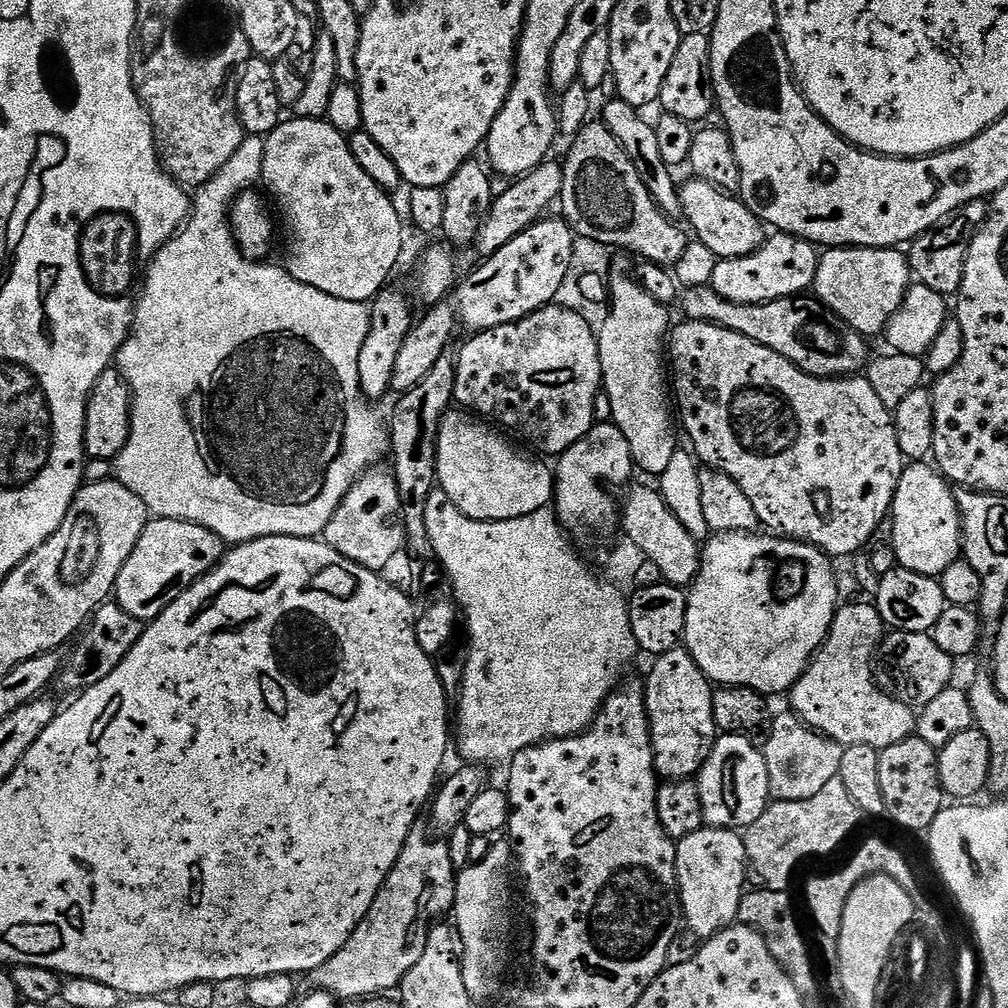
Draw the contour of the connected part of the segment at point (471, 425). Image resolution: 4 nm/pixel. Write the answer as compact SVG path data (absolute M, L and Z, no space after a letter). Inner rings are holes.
M464 410L445 413L437 436L439 491L445 492L462 514L475 520L522 518L549 507L554 500L553 469L540 460L523 456L510 441L499 436L501 433L495 427L487 426L492 427Z

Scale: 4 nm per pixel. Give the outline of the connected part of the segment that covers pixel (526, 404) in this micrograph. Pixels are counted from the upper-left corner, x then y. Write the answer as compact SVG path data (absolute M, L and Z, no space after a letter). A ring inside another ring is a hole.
M556 307L539 308L512 324L469 335L469 340L460 348L460 356L455 357L455 403L477 417L497 420L492 422L501 429L509 428L525 436L534 447L549 452L552 458L559 457L590 431L594 423L594 398L602 388L597 333L588 325L587 318L579 316L574 309Z

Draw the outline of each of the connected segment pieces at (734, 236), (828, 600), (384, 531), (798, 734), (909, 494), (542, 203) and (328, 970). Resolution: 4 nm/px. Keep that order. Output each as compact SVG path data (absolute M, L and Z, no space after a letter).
M688 178L688 181L679 185L682 206L680 207L683 219L688 219L687 227L696 231L696 236L713 252L713 257L725 260L726 258L742 258L754 254L761 248L766 239L765 225L744 204L743 200L735 195L723 192L716 185Z
M759 531L722 532L713 535L703 545L700 554L700 569L686 592L688 605L686 606L686 626L684 627L682 644L683 647L688 649L688 652L694 658L694 662L698 662L698 666L703 670L705 676L717 685L734 688L752 688L755 692L761 694L769 694L768 692L787 693L798 682L801 674L808 669L808 665L812 663L812 657L824 645L824 639L828 636L828 631L834 622L836 610L841 603L842 597L836 585L833 561L825 553L821 552L819 548L815 548L812 544L803 544L800 540L781 538L776 534L760 535Z
M373 466L353 484L346 498L342 498L338 510L334 510L334 518L326 522L322 539L338 550L342 558L350 558L350 562L380 573L395 553L405 549L404 527L397 519L400 515L399 492L393 473L387 467Z
M785 710L771 721L768 734L762 744L766 774L770 778L770 797L773 801L802 802L814 798L825 787L826 782L837 779L842 766L845 745L816 729L808 727L795 712Z
M912 462L900 476L890 513L894 522L893 540L896 563L901 568L923 576L938 578L962 556L960 511L953 485L928 462Z
M545 159L544 163L539 164L533 172L513 179L512 184L504 193L497 195L492 202L492 208L486 214L482 226L478 230L474 241L474 249L480 258L493 256L506 242L518 238L526 229L535 224L537 220L545 215L548 207L555 205L560 199L562 190L562 178L564 177L564 166L559 159Z
M417 826L412 829L406 838L406 846L402 846L402 854L398 854L398 862L390 870L386 882L378 890L366 918L358 922L354 934L322 966L318 966L312 972L307 973L308 988L317 992L328 992L335 996L337 1001L366 1000L388 994L391 990L399 989L402 978L422 958L422 950L426 950L426 938L428 930L433 923L436 908L440 912L451 913L456 903L456 874L454 862L450 862L450 850L447 843L432 844L432 840Z

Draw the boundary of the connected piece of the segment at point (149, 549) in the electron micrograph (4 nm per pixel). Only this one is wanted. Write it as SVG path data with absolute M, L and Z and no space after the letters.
M149 519L138 538L138 546L126 558L116 579L115 603L134 614L134 618L151 622L158 619L195 580L200 580L224 558L226 542L218 534L185 520Z

